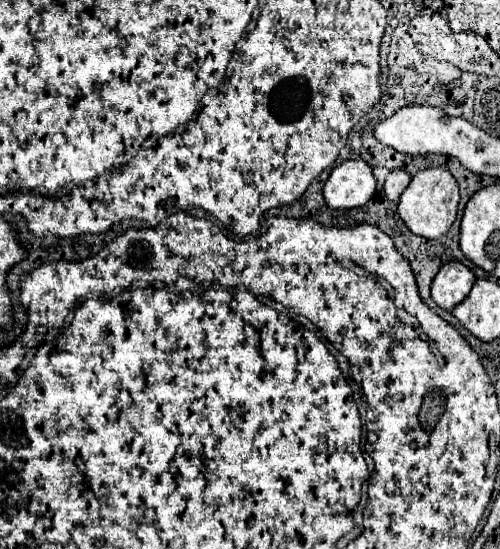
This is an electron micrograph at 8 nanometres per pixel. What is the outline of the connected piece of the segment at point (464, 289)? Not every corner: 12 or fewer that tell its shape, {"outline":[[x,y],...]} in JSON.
{"outline":[[446,262],[434,276],[432,298],[452,310],[476,278],[468,266]]}

